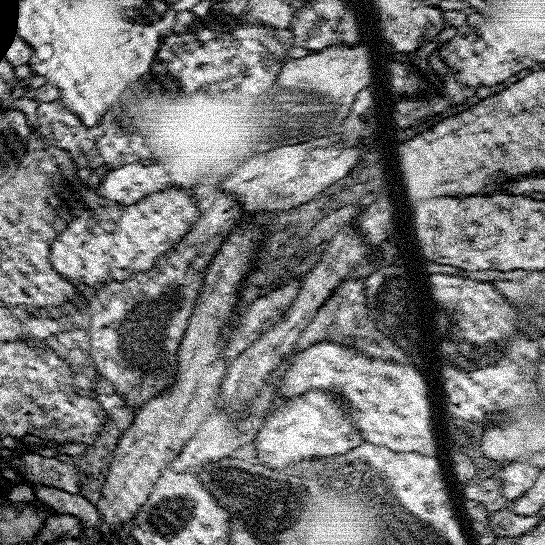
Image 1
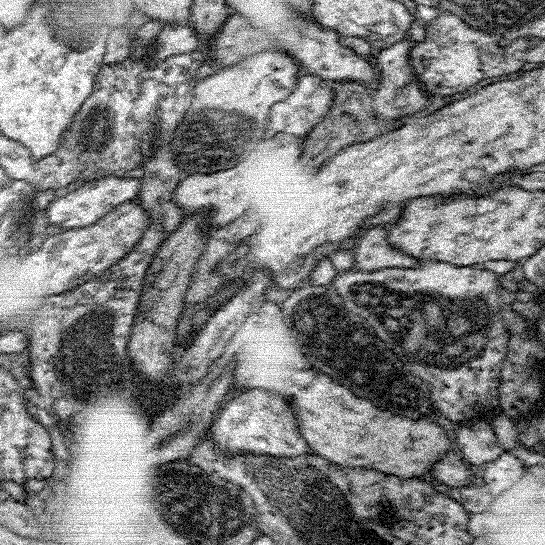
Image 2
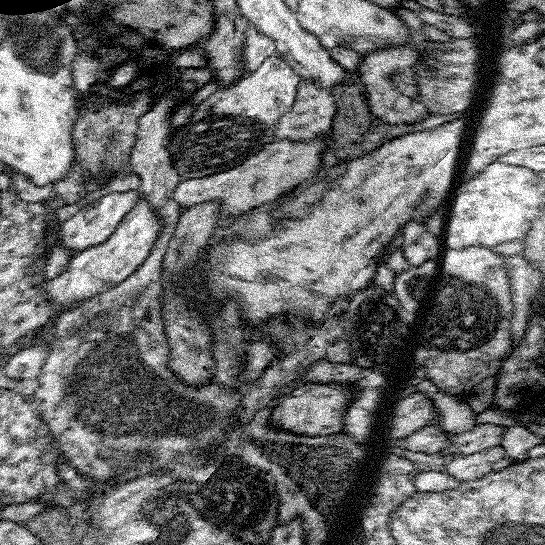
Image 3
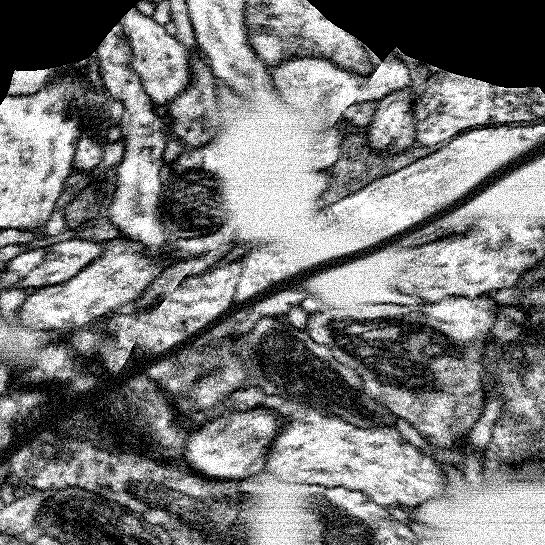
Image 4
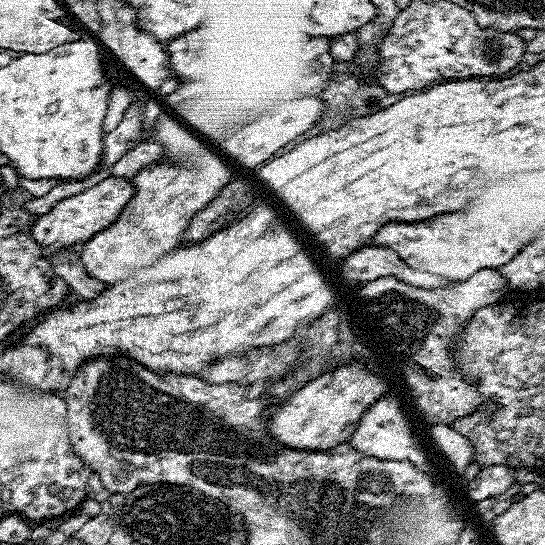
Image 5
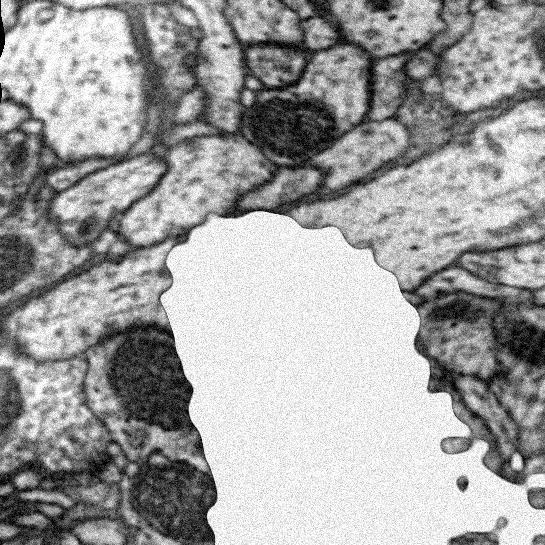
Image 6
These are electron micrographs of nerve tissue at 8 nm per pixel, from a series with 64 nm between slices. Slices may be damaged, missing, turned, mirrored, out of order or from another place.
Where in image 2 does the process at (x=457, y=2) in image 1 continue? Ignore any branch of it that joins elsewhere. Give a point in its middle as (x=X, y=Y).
(x=423, y=14)

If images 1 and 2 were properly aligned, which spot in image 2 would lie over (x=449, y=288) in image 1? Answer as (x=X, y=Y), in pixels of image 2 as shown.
(x=433, y=284)

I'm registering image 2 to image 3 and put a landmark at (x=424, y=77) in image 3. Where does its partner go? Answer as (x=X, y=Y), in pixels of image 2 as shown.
(x=418, y=58)

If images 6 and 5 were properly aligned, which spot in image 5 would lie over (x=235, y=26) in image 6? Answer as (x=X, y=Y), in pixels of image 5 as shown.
(x=150, y=32)

